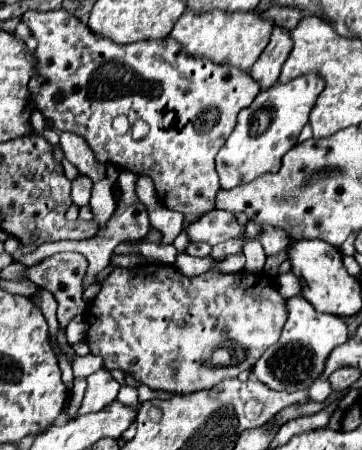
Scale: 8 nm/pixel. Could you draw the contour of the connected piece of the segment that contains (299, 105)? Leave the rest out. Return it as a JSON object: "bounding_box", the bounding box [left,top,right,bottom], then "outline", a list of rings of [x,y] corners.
{"bounding_box":[217,72,325,190],"outline":[[[309,72],[285,84],[277,82],[271,88],[261,90],[253,104],[241,112],[235,132],[217,154],[217,174],[221,188],[229,190],[241,184],[249,184],[267,172],[277,172],[281,158],[297,144],[303,126],[309,122],[309,112],[323,88],[325,80],[317,72]]]}

